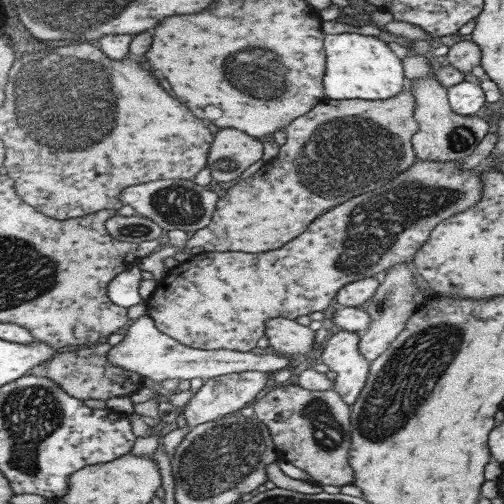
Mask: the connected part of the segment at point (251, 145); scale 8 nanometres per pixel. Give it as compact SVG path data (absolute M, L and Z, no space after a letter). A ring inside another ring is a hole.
M222 130L211 149L209 168L212 170L212 179L232 182L240 178L250 166L264 158L264 143L242 130ZM226 166L230 166L230 172L226 172Z

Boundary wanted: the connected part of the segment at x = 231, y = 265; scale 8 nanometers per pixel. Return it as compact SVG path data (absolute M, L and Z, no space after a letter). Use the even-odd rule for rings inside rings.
M493 152L471 172L461 170L463 160L446 163L416 160L406 173L381 188L348 199L345 204L328 210L328 214L317 216L316 222L312 222L312 230L308 230L302 240L296 238L296 242L290 242L282 250L272 250L268 254L220 254L206 250L172 269L165 279L155 284L155 291L148 298L149 315L156 319L160 330L192 348L251 353L268 334L265 326L272 318L296 320L300 316L322 312L344 285L387 272L396 264L412 265L416 251L424 246L439 222L469 210L480 201L484 186L481 174L489 170L491 158Z

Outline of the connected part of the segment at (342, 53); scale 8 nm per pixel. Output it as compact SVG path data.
M348 32L328 34L328 78L324 78L324 86L328 86L328 98L339 101L351 99L379 101L400 93L406 83L403 62L388 46L388 39L387 36L375 37Z

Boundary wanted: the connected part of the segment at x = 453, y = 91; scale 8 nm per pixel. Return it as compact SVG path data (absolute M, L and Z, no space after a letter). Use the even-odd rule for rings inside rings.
M462 81L449 88L448 100L458 116L476 116L484 106L485 96L480 85Z

